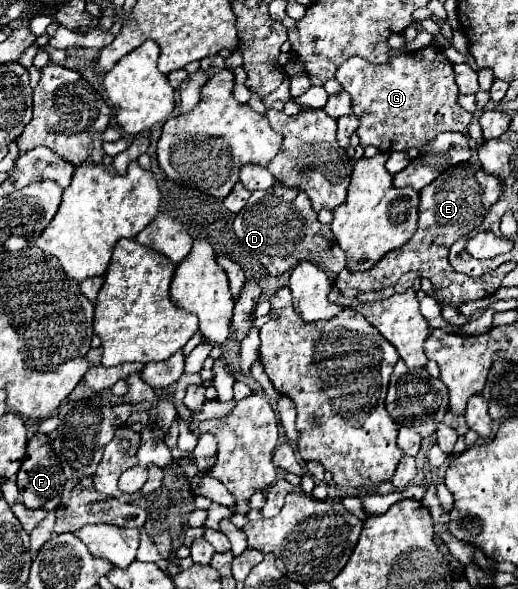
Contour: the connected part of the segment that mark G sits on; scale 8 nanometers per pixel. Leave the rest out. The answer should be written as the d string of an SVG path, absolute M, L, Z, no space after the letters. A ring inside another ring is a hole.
M438 45L392 57L384 65L350 57L336 71L336 81L352 97L352 111L360 119L356 133L362 147L374 145L386 153L402 151L408 159L416 159L418 151L438 133L466 131L472 121L472 115L458 103L452 63Z

